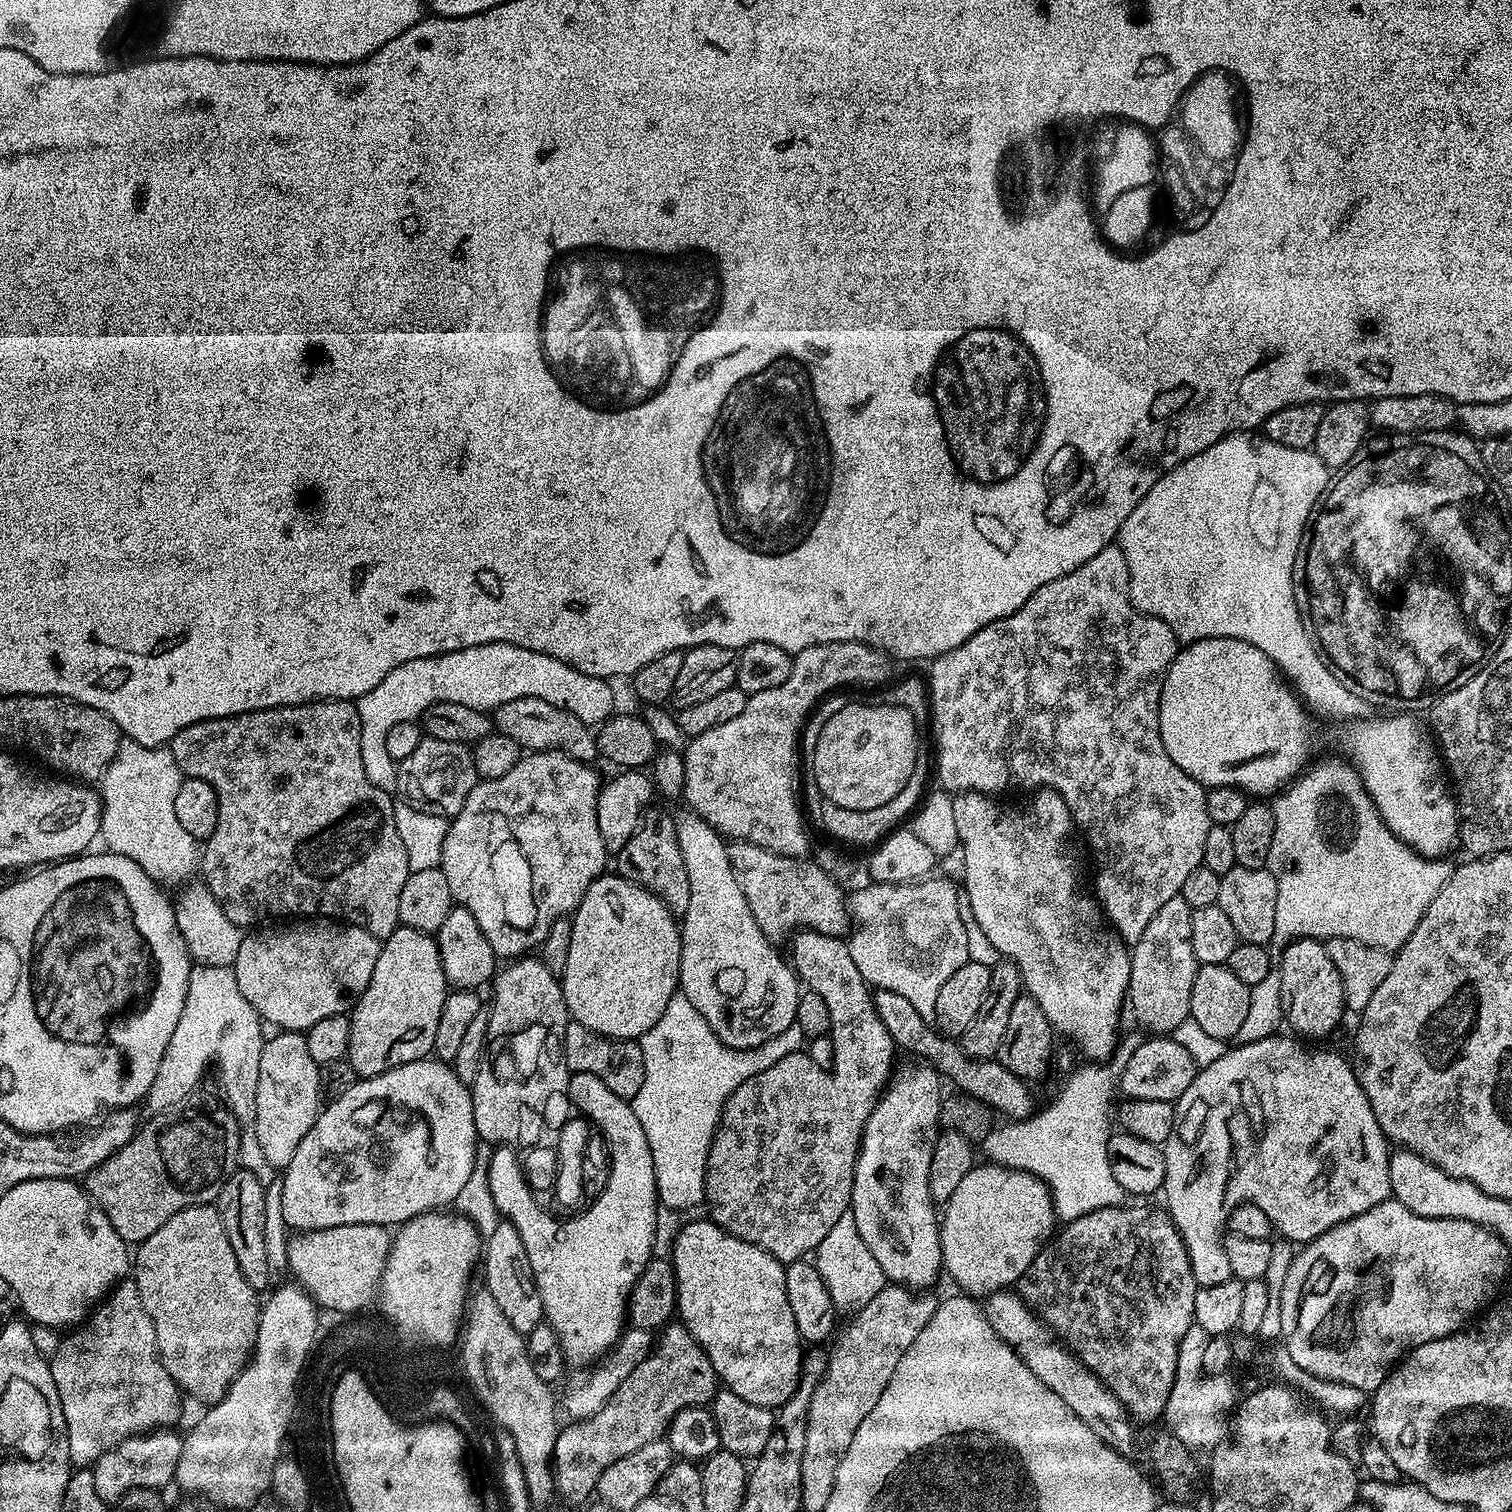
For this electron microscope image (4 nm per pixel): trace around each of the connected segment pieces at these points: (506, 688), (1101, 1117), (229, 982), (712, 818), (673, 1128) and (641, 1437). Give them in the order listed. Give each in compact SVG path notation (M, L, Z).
M479 644L457 652L402 662L402 666L390 670L390 674L386 674L386 678L382 678L382 682L378 682L374 690L355 701L362 726L362 766L366 770L366 778L370 778L370 782L374 782L374 786L384 792L391 793L395 789L397 765L386 750L386 734L390 731L390 726L398 726L398 722L419 721L435 704L452 702L458 706L470 706L479 712L491 713L498 706L514 702L516 698L542 698L550 702L550 706L558 706L574 714L574 718L578 718L583 724L599 726L613 715L615 709L612 707L616 704L616 696L608 684L611 683L603 676L582 674L569 664L558 662L558 658L550 658L550 654L538 654L534 650L526 650L513 644Z
M1139 1031L1129 1036L1121 1035L1112 1055L1103 1062L1092 1062L1089 1068L1080 1068L1064 1084L1064 1089L1056 1096L1056 1101L1049 1108L1042 1107L1026 1120L1004 1122L1004 1125L993 1126L990 1134L982 1141L982 1148L989 1161L1000 1164L1004 1168L1016 1168L1018 1171L1029 1172L1036 1176L1052 1191L1052 1205L1056 1208L1057 1217L1067 1222L1093 1212L1099 1208L1115 1208L1123 1205L1126 1193L1118 1186L1118 1178L1110 1170L1108 1157L1108 1107L1112 1104L1112 1091L1118 1088L1118 1077L1126 1070L1126 1062L1130 1062L1130 1054L1138 1050L1142 1036Z
M193 965L190 974L190 981L187 983L186 1002L183 1004L182 1015L178 1020L177 1029L170 1038L170 1043L166 1048L166 1054L162 1056L162 1063L155 1075L155 1081L144 1099L144 1106L150 1110L151 1115L159 1115L161 1112L169 1111L177 1107L186 1096L199 1084L206 1068L215 1063L218 1068L218 1078L224 1092L223 1103L235 1115L241 1127L239 1144L239 1167L248 1173L254 1174L260 1185L267 1187L270 1182L277 1179L277 1171L270 1166L266 1159L266 1154L259 1145L255 1130L257 1110L257 1090L258 1090L258 1067L261 1062L261 1050L265 1037L262 1034L263 1021L257 1011L250 1006L250 1002L242 995L242 990L238 987L236 971L233 967L216 967Z
M843 640L842 642L830 642L829 644L815 644L809 648L803 648L801 652L795 653L792 658L792 673L782 686L774 686L774 690L762 690L758 694L749 696L746 702L746 710L738 714L738 718L730 718L730 722L722 722L722 726L714 726L714 730L706 730L706 734L691 737L687 741L682 753L684 765L686 766L686 782L684 783L683 803L696 815L701 816L712 828L715 828L721 836L732 840L745 840L747 844L757 844L771 852L777 852L783 856L807 857L808 836L804 833L804 822L806 823L805 813L802 811L801 801L798 799L798 760L796 764L796 735L800 732L800 727L804 724L804 719L808 716L808 711L823 698L827 692L832 692L835 688L840 688L843 684L856 684L852 686L864 686L860 684L872 684L868 686L884 686L889 683L888 675L891 674L890 657L888 653L881 652L879 648L871 648L858 640Z
M677 994L670 998L666 1010L662 1010L662 1018L658 1018L658 1022L654 1022L654 1026L639 1037L638 1043L642 1050L642 1066L646 1066L646 1078L642 1078L642 1090L638 1090L630 1103L634 1114L638 1114L638 1122L642 1122L642 1130L646 1130L650 1158L654 1158L659 1203L668 1208L696 1208L699 1204L701 1207L705 1203L708 1152L712 1148L712 1138L716 1134L724 1103L734 1090L738 1090L738 1086L742 1086L742 1082L754 1078L754 1074L762 1074L762 1070L774 1066L778 1058L801 1051L806 1044L804 1031L795 1023L757 1048L731 1048L721 1042L714 1030L710 1030L706 1018L702 1018L698 1010L694 1010L682 994Z
M672 1322L659 1333L647 1358L634 1366L634 1371L618 1390L588 1420L568 1422L557 1431L554 1446L554 1475L559 1499L580 1504L593 1495L598 1478L606 1466L614 1466L618 1458L642 1450L646 1442L661 1439L668 1423L682 1410L711 1405L718 1391L718 1377L710 1358L684 1325Z

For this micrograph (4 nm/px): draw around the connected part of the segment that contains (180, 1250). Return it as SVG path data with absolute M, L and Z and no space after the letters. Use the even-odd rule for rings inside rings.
M212 1204L190 1206L186 1210L174 1214L174 1218L162 1222L162 1226L158 1226L158 1230L154 1230L154 1234L150 1234L150 1238L143 1240L135 1249L134 1279L138 1286L138 1294L142 1294L142 1306L146 1306L146 1314L150 1314L150 1318L154 1322L158 1354L162 1366L166 1366L166 1374L170 1374L170 1378L175 1382L181 1393L188 1395L189 1392L194 1399L201 1400L204 1406L217 1404L228 1393L228 1387L235 1382L236 1375L247 1366L252 1351L256 1349L262 1307L261 1297L252 1289L250 1282L246 1282L246 1278L242 1278L242 1270L238 1270L238 1258L234 1258L234 1246L230 1246L230 1238L226 1238L226 1226L220 1217L219 1207Z

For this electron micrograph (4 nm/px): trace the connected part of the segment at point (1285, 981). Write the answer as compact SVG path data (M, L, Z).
M1297 938L1283 949L1281 956L1284 957L1278 960L1280 1003L1284 1009L1287 1027L1289 1024L1293 1028L1289 1029L1301 1037L1309 1036L1304 1037L1309 1041L1330 1035L1339 1026L1340 1019L1346 1016L1342 978L1338 978L1338 970L1334 970L1330 954L1326 954L1319 939Z

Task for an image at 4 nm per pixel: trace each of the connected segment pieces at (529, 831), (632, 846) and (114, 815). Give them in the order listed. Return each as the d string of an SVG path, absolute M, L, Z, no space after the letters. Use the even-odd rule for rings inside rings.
M553 750L551 752L528 752L521 755L520 761L502 778L481 779L470 790L466 798L466 806L456 816L451 817L446 838L442 842L442 854L440 855L440 869L442 874L446 874L446 883L450 886L450 894L453 901L459 907L470 910L474 914L474 922L482 926L482 934L486 934L486 942L500 958L519 958L533 950L539 949L544 943L546 934L550 926L556 920L565 919L569 914L575 913L576 908L582 902L588 887L593 884L598 877L605 875L607 866L610 864L610 854L602 842L602 834L598 834L598 818L596 817L596 799L602 787L602 779L598 773L592 769L585 761L575 760L572 756L567 756L565 752Z
M651 812L643 817L630 842L626 842L626 846L615 853L614 868L616 864L615 871L619 875L641 884L647 892L657 896L673 916L680 918L690 906L690 877L686 874L686 862L682 862L676 822L671 815L667 816L664 812Z
M124 738L98 784L103 847L142 866L148 877L161 886L183 885L198 868L198 841L182 830L174 815L174 798L181 779L171 747L147 748Z

